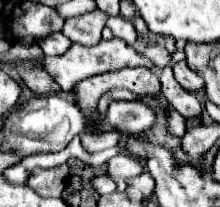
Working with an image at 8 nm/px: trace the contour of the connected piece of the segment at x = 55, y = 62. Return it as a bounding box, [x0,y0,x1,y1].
[43,38,153,94]

